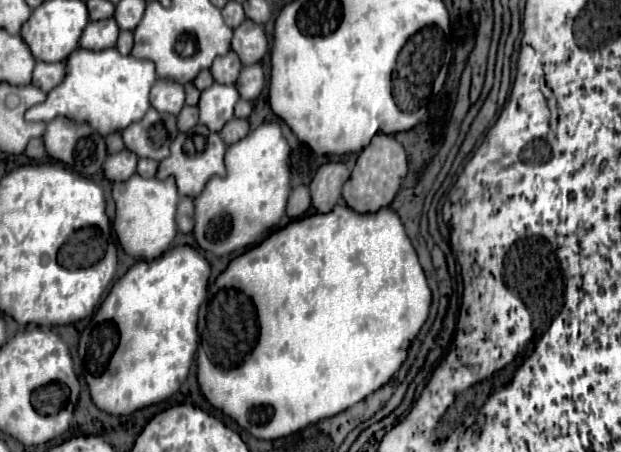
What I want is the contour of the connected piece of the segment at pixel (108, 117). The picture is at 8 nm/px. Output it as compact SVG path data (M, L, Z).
M76 49L66 59L66 75L58 87L54 87L44 103L38 103L26 111L26 121L50 123L56 117L66 117L74 123L88 123L102 137L126 129L134 121L140 121L150 109L150 87L156 81L156 69L152 61L136 59L132 55L120 55L118 49L88 51Z

